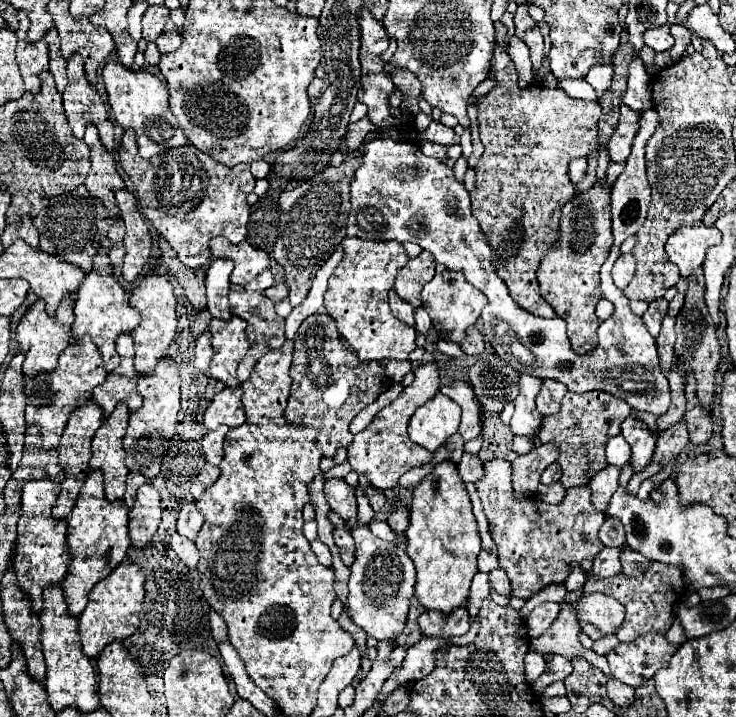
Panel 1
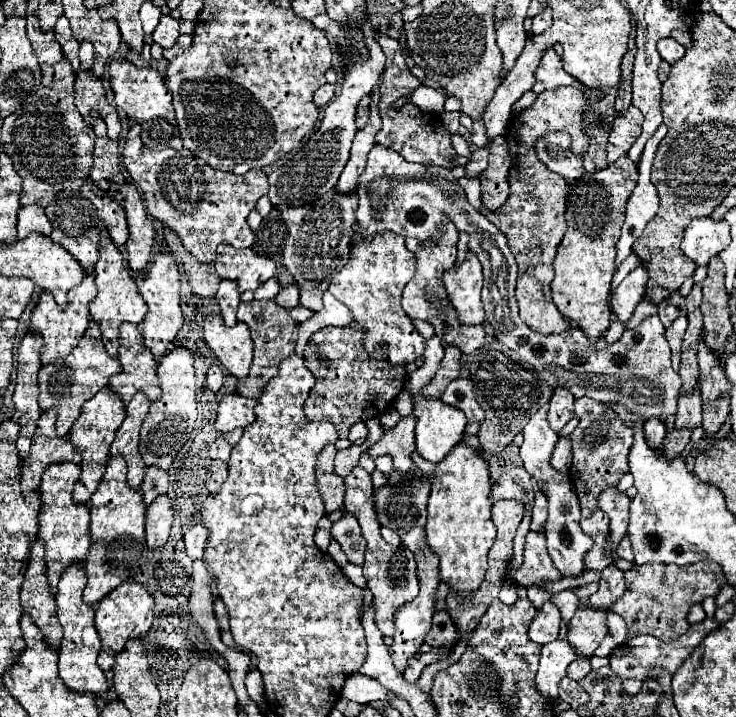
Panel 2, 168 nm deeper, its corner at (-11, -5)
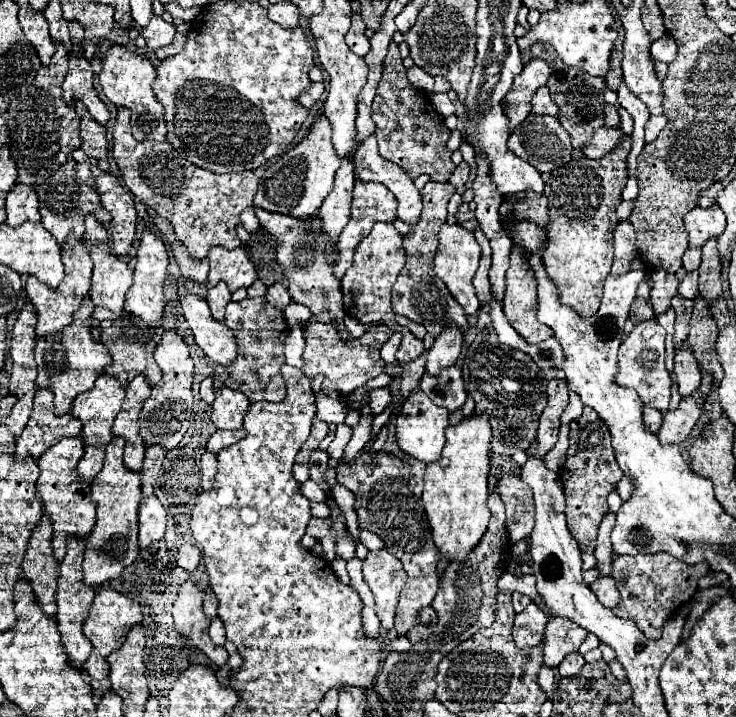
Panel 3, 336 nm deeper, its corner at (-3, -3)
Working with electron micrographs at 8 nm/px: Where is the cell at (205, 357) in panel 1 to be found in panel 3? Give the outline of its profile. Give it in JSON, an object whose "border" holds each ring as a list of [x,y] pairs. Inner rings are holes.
{"border":[[[207,377],[201,381],[199,387],[200,399],[203,399],[208,405],[212,405],[215,400],[215,390],[213,388],[213,377]]]}

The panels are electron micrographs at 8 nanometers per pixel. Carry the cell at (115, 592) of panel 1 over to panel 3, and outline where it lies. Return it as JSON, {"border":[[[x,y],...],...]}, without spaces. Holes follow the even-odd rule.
{"border":[[[103,585],[95,599],[93,605],[89,609],[89,617],[83,625],[83,633],[89,637],[89,641],[93,643],[93,653],[89,655],[89,659],[85,661],[83,669],[93,677],[93,679],[105,679],[109,675],[109,665],[107,665],[107,655],[113,653],[121,643],[119,643],[119,635],[121,633],[129,633],[133,625],[139,625],[143,621],[143,611],[141,605],[135,599],[129,599],[127,595],[111,589],[109,585]]]}

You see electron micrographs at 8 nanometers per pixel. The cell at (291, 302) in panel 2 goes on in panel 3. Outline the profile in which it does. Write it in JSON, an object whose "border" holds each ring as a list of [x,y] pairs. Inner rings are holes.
{"border":[[[283,283],[271,285],[271,287],[267,289],[267,293],[265,293],[265,299],[267,299],[275,309],[279,309],[279,311],[283,311],[283,309],[291,303],[289,291],[287,291],[287,287],[285,287]]]}

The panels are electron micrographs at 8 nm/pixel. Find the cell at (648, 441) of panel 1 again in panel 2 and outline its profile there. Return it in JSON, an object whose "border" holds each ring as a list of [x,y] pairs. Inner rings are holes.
{"border":[[[651,417],[645,421],[645,439],[653,449],[657,449],[661,445],[665,433],[667,433],[667,429],[665,429],[665,423],[661,419]]]}

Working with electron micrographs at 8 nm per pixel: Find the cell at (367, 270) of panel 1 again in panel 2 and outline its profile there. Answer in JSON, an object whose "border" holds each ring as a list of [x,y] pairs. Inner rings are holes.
{"border":[[[385,231],[369,235],[361,243],[353,245],[347,265],[333,277],[329,285],[329,293],[345,303],[351,309],[355,323],[363,327],[367,351],[375,351],[379,343],[387,343],[389,363],[393,365],[417,361],[425,349],[425,337],[417,333],[413,321],[405,315],[399,303],[403,287],[413,275],[415,255],[405,247],[405,237]]]}

